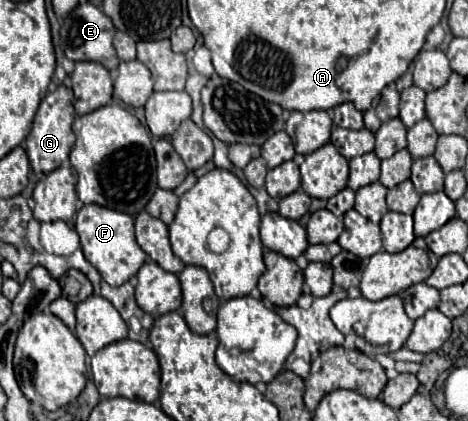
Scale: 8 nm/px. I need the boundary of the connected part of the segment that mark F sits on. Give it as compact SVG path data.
M84 205L76 215L76 231L80 235L80 245L84 257L98 269L108 285L116 287L126 283L138 273L146 261L146 253L140 249L134 237L134 219L126 213L102 207L102 205Z

